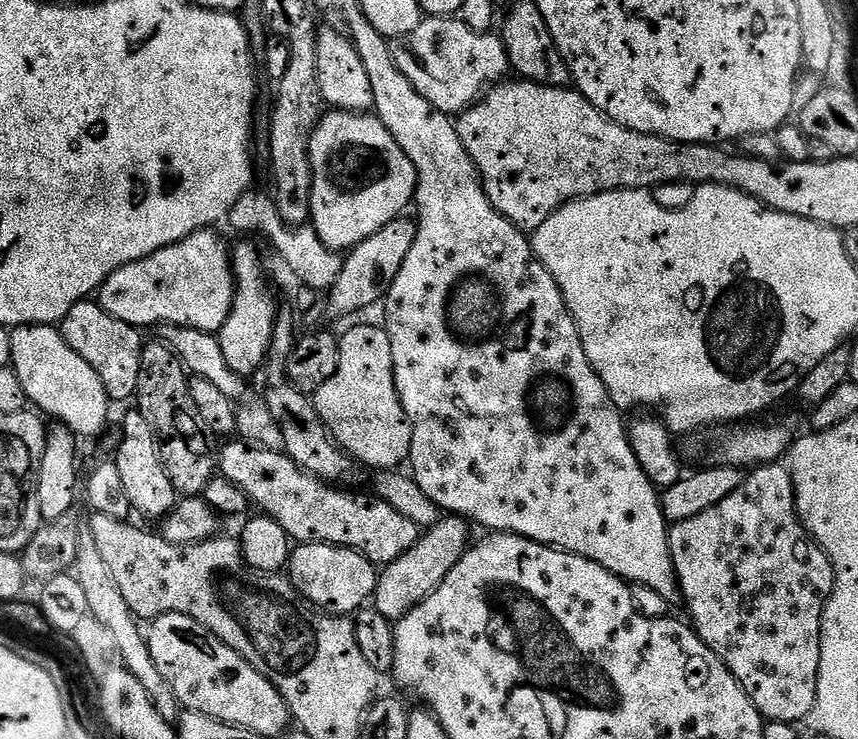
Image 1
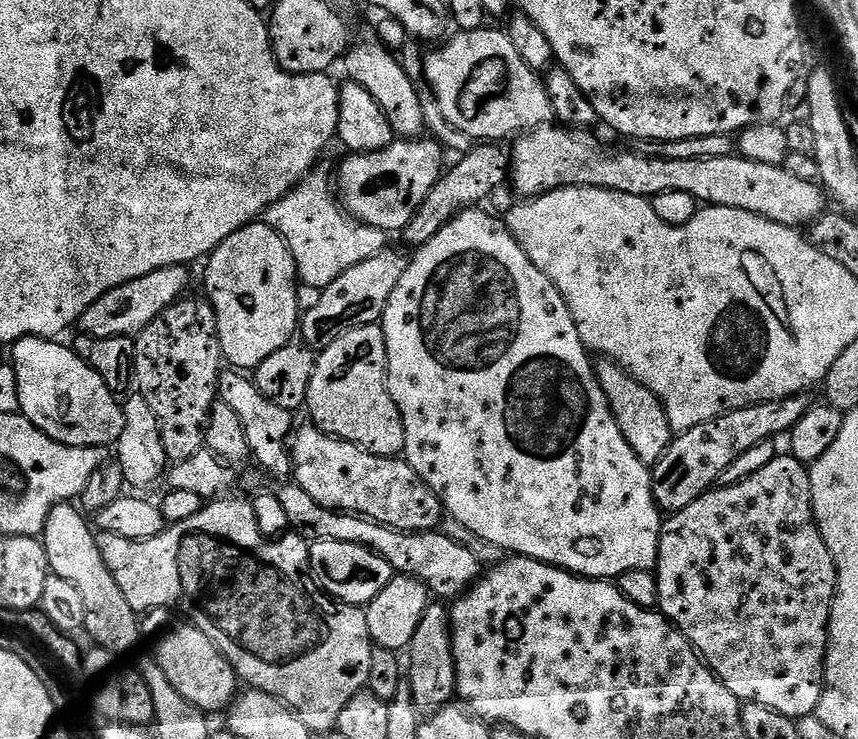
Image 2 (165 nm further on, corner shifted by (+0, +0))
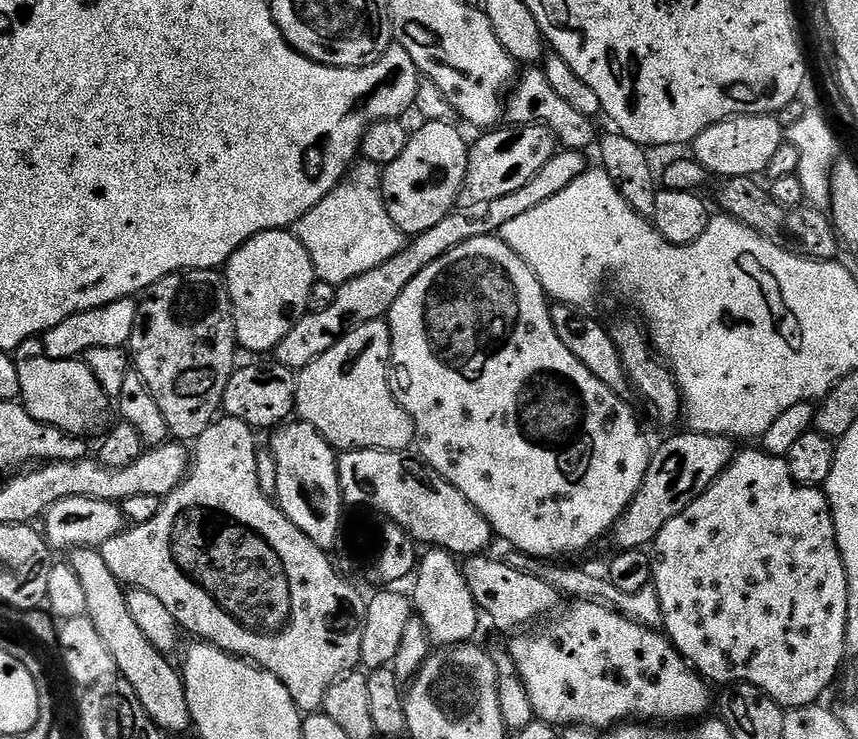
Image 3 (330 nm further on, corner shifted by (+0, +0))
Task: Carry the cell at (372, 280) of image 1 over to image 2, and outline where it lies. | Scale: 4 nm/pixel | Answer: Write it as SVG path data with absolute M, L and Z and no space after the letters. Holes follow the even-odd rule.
M480 144L470 151L456 166L452 165L445 171L430 194L422 202L422 206L415 212L414 218L402 230L402 237L417 248L434 238L458 213L470 207L477 207L480 201L486 199L503 182L507 181L510 172L510 158L496 144Z

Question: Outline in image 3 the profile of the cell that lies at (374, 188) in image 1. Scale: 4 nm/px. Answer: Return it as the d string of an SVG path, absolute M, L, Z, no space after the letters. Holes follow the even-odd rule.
M432 120L417 132L413 131L406 150L383 169L384 205L405 237L420 236L430 226L438 226L457 207L467 174L469 147L469 141L464 141L463 134L454 125Z

